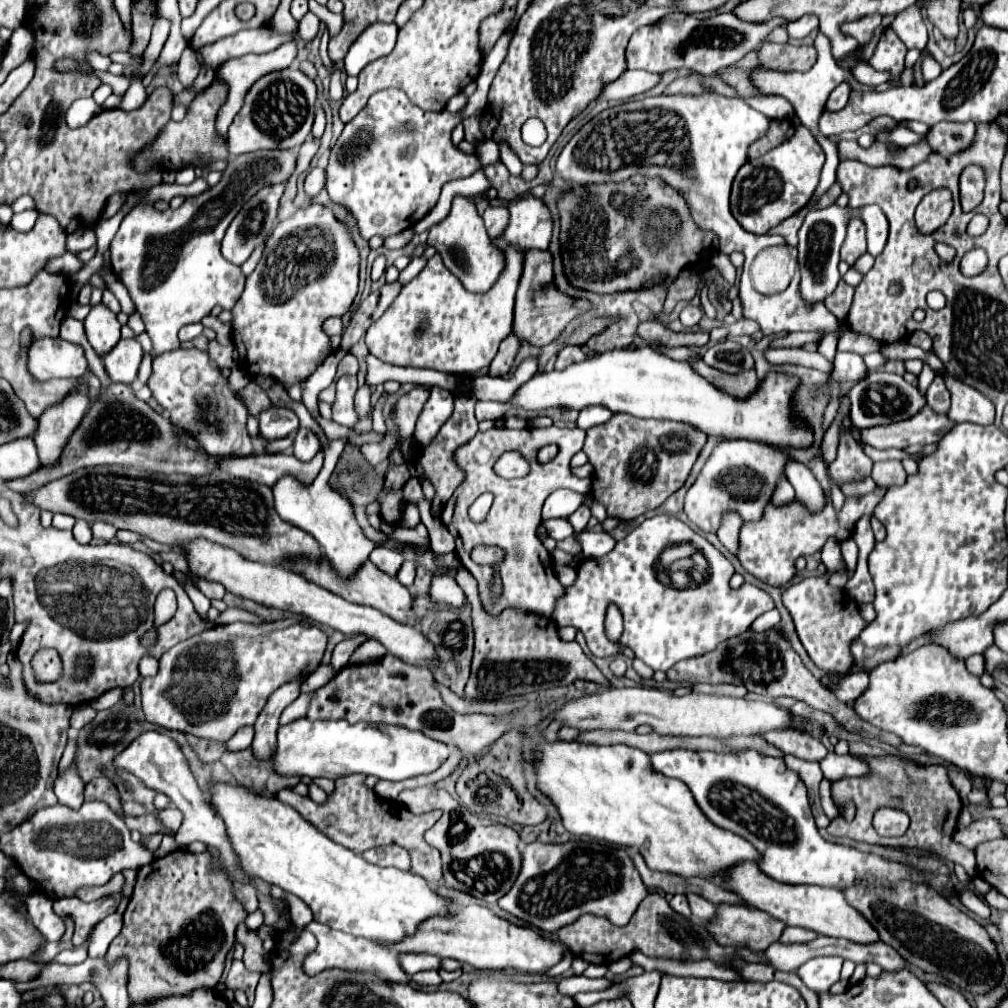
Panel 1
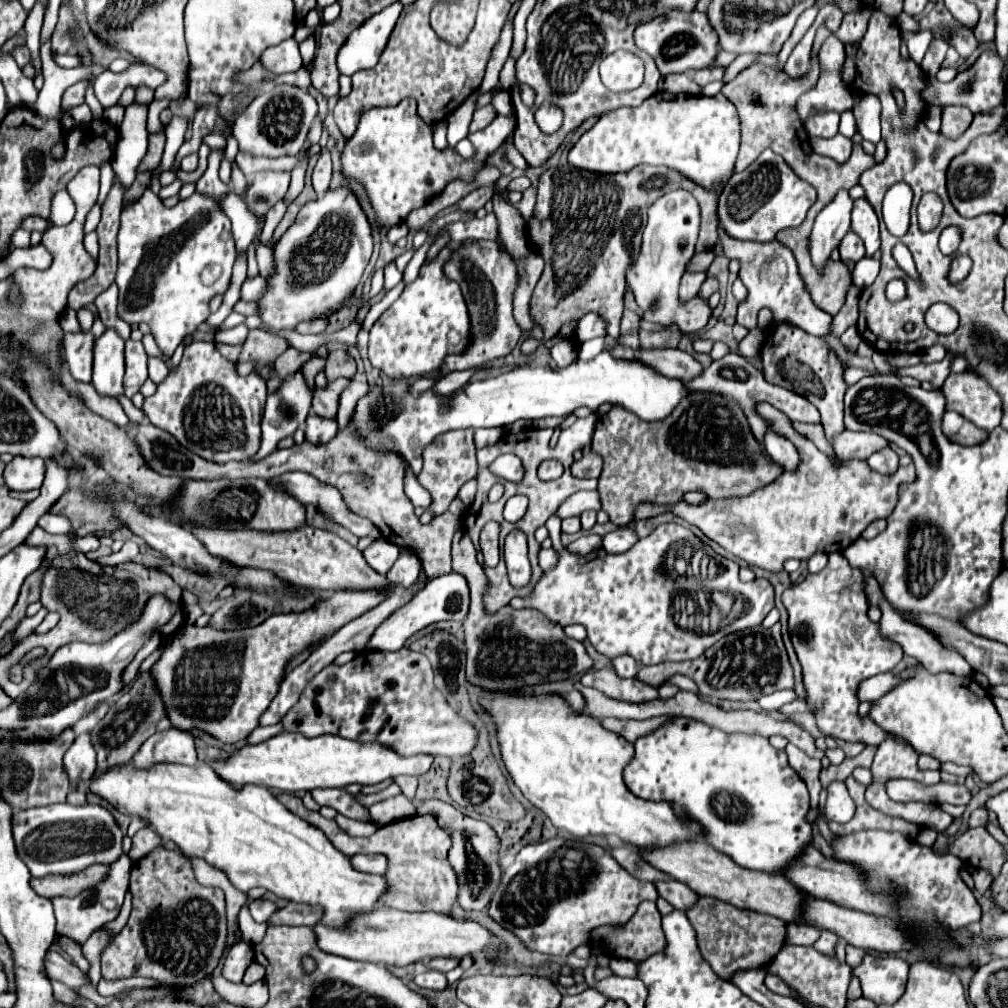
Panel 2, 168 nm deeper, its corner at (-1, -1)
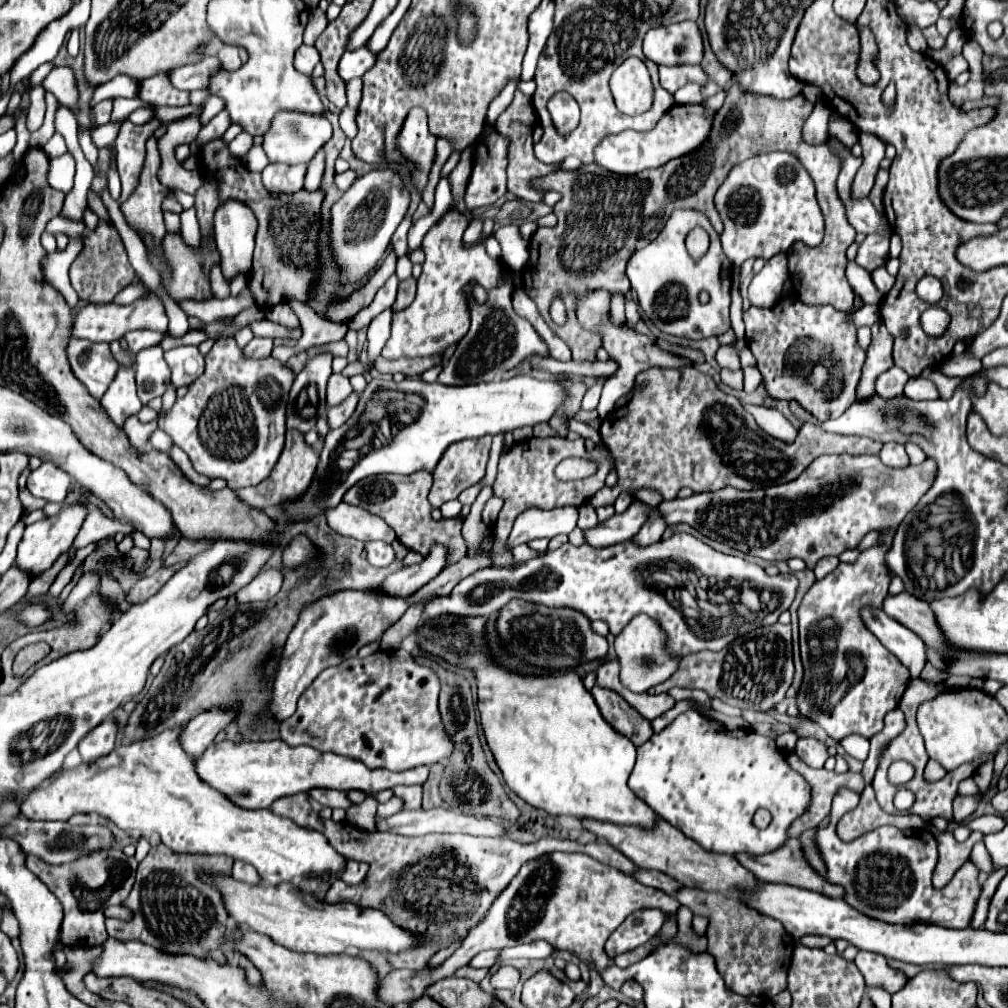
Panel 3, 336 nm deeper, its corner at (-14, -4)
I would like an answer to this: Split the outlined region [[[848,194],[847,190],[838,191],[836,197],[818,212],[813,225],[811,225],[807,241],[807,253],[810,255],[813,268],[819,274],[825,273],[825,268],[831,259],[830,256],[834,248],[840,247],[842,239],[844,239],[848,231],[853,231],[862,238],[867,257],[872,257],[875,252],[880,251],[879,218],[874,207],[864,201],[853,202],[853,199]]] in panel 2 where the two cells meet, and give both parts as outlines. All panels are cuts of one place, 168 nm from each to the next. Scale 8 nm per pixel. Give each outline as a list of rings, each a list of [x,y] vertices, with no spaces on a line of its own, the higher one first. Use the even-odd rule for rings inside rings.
[[[847,190],[838,191],[814,219],[807,241],[807,253],[813,268],[824,274],[834,248],[840,247],[842,239],[851,231],[853,199]]]
[[[864,201],[853,203],[851,231],[862,238],[867,257],[872,257],[875,252],[880,251],[881,238],[878,219],[870,203]]]

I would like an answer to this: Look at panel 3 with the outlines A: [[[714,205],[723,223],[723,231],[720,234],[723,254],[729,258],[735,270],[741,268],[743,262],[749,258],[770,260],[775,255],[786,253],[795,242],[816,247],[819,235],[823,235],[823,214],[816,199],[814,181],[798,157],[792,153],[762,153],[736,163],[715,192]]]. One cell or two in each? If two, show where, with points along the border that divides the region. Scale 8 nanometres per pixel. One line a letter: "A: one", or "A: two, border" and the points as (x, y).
A: one

